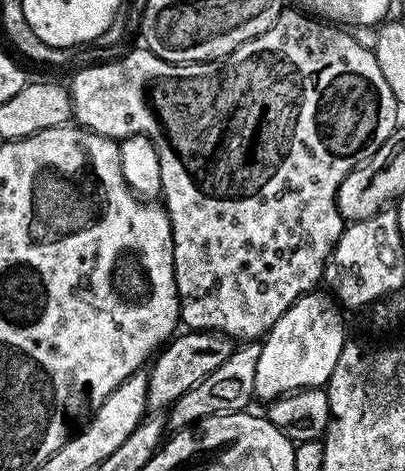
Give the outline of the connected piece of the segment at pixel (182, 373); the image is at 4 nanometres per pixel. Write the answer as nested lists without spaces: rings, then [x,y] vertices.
[[[188,330],[175,335],[155,355],[150,369],[147,371],[148,376],[148,407],[152,412],[160,412],[172,405],[182,396],[182,392],[190,392],[198,380],[210,376],[218,364],[222,364],[231,356],[234,349],[233,339],[218,334],[214,330]]]

